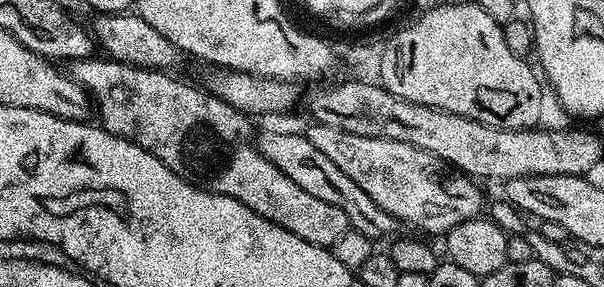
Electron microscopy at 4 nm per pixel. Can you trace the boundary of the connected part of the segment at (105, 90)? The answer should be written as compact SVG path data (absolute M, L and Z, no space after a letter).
M90 57L74 59L71 63L71 74L75 82L89 92L95 111L101 114L100 126L112 135L131 140L135 145L147 149L167 169L171 169L181 179L204 187L215 195L235 197L247 209L259 213L267 221L295 233L295 237L303 237L303 241L311 241L311 245L332 248L351 229L347 221L347 213L343 209L335 209L335 205L327 205L327 201L319 201L319 197L307 193L307 189L299 189L287 173L281 173L267 157L258 149L255 142L255 130L250 116L239 109L227 105L218 95L208 90L200 91L181 79L176 79L169 71L151 71L147 67L133 67L130 63L119 63L108 57Z

